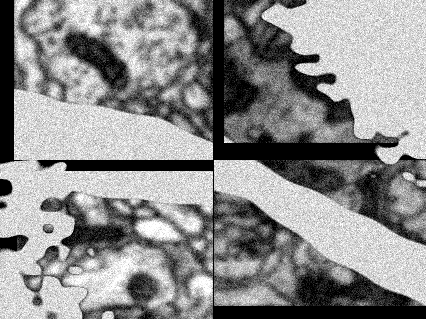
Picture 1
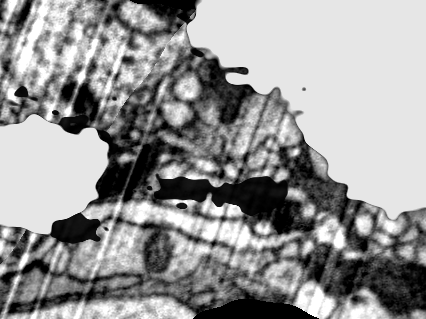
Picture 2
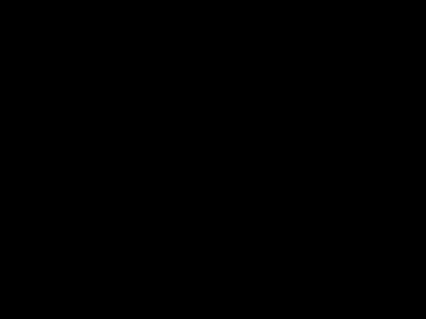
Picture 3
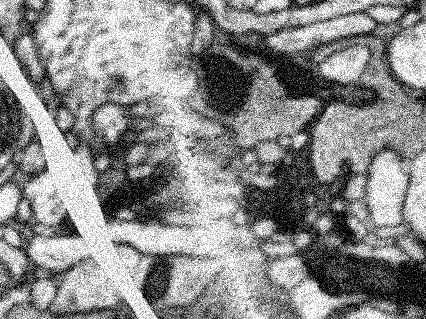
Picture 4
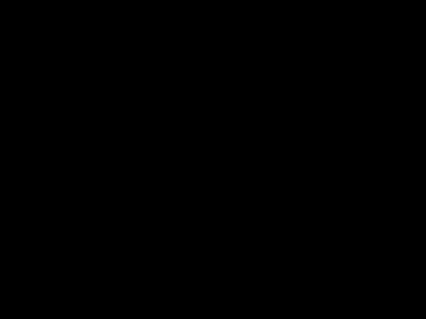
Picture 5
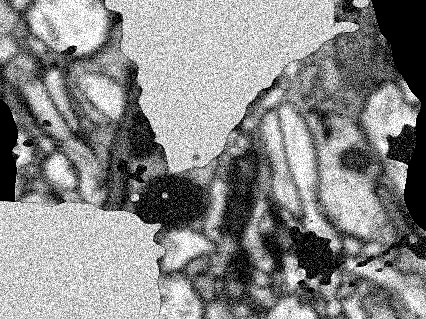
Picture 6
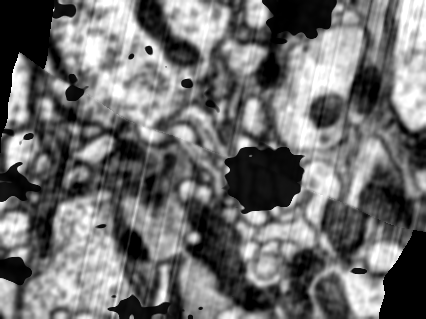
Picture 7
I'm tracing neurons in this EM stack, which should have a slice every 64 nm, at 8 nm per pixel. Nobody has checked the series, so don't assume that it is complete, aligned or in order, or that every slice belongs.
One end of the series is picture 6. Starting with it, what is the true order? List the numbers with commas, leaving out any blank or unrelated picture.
6, 4, 2, 1, 7

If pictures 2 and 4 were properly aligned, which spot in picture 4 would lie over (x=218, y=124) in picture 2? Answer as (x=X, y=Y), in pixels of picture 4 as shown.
(x=222, y=117)

